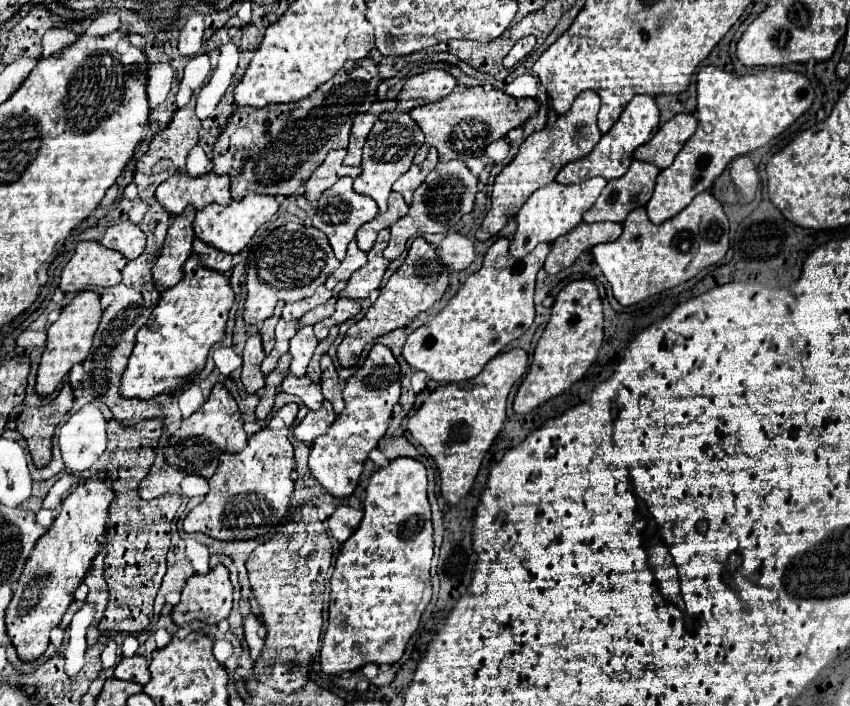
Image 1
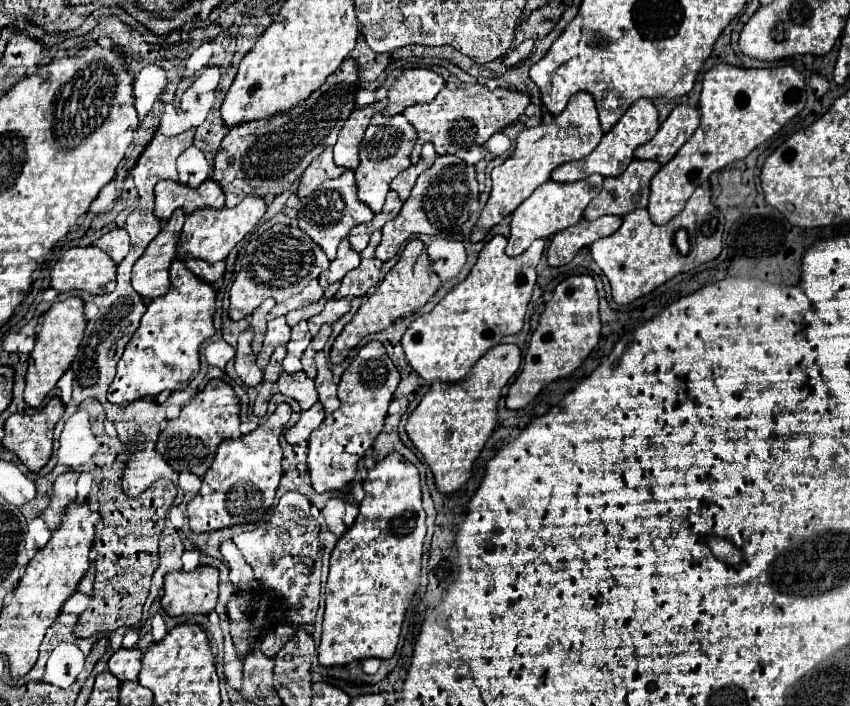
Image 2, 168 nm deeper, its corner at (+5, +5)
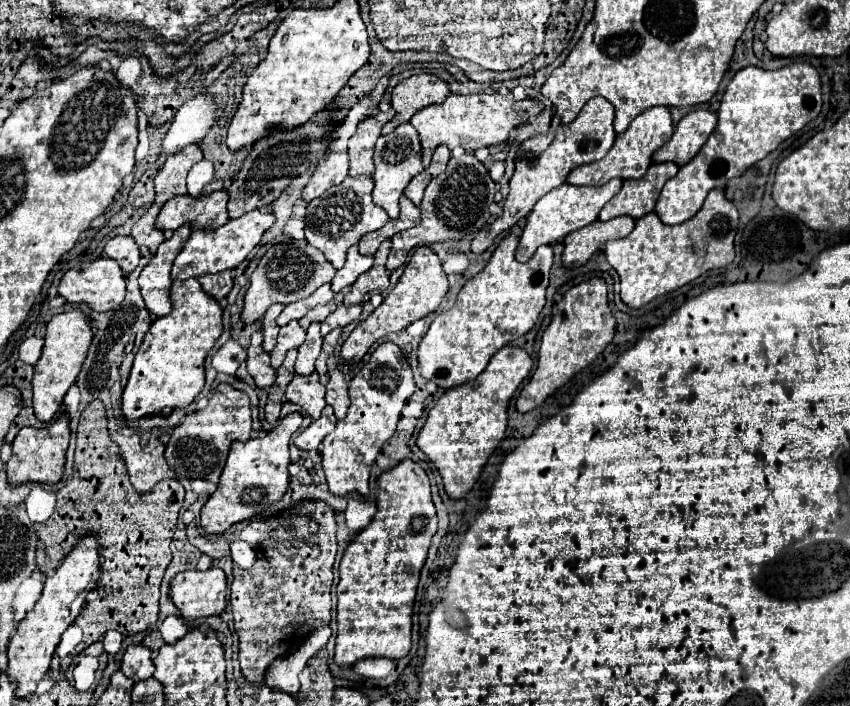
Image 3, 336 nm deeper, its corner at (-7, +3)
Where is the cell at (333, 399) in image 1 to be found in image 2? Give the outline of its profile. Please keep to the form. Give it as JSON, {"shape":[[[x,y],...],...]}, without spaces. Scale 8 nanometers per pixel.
{"shape":[[[316,352],[316,368],[318,368],[318,376],[314,382],[316,382],[316,390],[320,394],[320,402],[326,410],[326,414],[332,414],[340,406],[340,402],[336,396],[336,382],[332,378],[324,352]]]}

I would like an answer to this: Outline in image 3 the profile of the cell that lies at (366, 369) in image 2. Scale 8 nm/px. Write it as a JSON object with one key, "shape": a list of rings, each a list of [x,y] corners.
{"shape":[[[392,342],[380,344],[372,352],[368,364],[350,380],[350,410],[344,420],[338,420],[336,430],[324,438],[320,452],[326,482],[334,496],[346,496],[350,492],[368,496],[370,466],[382,450],[382,444],[392,438],[400,420],[400,412],[406,400],[414,394],[414,388],[416,386],[410,364],[404,358],[402,350]]]}

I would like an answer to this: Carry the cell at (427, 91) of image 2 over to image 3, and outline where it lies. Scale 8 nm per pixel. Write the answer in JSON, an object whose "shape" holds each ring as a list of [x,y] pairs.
{"shape":[[[434,74],[410,76],[408,80],[402,80],[392,90],[390,104],[396,112],[394,120],[398,124],[408,122],[418,110],[432,106],[432,104],[442,104],[442,100],[446,100],[448,94],[450,94],[448,84]]]}

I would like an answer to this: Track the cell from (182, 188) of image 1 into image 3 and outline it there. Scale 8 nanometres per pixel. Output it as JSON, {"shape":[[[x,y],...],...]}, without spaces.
{"shape":[[[212,192],[200,198],[192,196],[174,196],[168,200],[156,220],[156,228],[166,230],[178,230],[182,224],[190,224],[192,230],[212,230],[218,226],[224,226],[228,218],[228,194]]]}

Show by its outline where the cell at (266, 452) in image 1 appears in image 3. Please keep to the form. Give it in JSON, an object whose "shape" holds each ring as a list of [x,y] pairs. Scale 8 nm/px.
{"shape":[[[298,412],[288,414],[284,420],[278,422],[274,430],[270,430],[264,438],[248,440],[248,442],[234,442],[226,460],[226,466],[222,470],[220,482],[216,492],[208,498],[208,502],[202,508],[200,524],[214,534],[222,534],[232,524],[262,514],[268,506],[278,502],[290,482],[288,466],[290,466],[290,454],[288,444],[292,434],[300,428],[302,416]]]}

